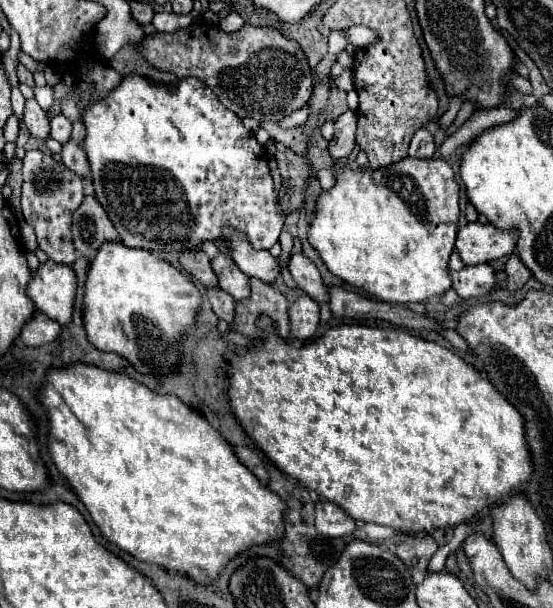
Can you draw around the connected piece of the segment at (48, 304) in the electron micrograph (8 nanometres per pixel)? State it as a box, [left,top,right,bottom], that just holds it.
[26,262,78,326]

